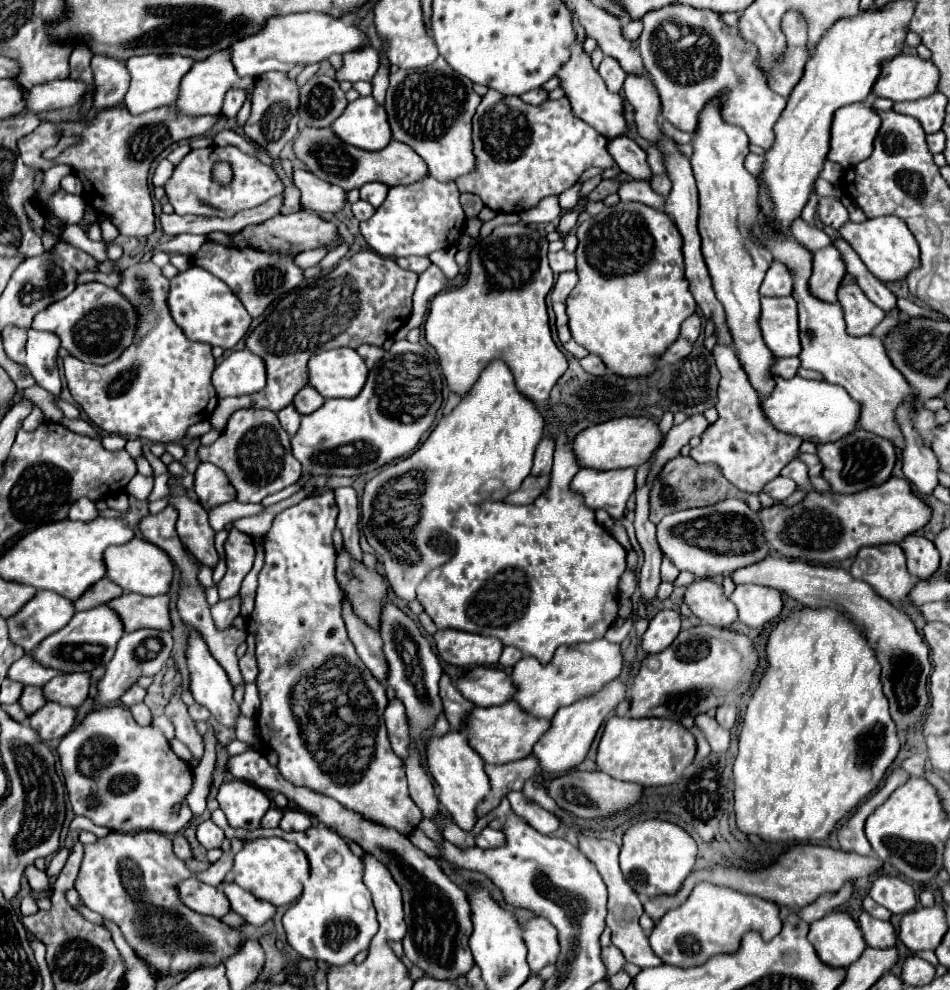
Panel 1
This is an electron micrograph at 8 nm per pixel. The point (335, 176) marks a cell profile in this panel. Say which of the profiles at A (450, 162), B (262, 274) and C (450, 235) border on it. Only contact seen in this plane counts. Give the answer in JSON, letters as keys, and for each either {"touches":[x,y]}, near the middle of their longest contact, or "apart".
{"A":{"touches":[415,153]},"B":"apart","C":{"touches":[408,184]}}

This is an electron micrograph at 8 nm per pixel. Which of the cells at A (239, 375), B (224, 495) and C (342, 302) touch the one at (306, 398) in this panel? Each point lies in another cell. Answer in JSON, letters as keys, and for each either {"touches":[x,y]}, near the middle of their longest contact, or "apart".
{"A":"apart","B":"apart","C":{"touches":[299,391]}}

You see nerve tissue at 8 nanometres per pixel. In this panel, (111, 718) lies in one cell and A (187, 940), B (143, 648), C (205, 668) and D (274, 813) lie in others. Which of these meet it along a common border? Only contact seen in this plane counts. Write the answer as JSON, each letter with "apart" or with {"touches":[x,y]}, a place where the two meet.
{"A":{"touches":[141,830]},"B":{"touches":[107,705]},"C":"apart","D":"apart"}

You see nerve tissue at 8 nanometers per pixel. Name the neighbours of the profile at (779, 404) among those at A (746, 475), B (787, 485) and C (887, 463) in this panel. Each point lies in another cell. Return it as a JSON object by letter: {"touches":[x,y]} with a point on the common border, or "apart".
{"A":{"touches":[774,424]},"B":"apart","C":{"touches":[837,439]}}

